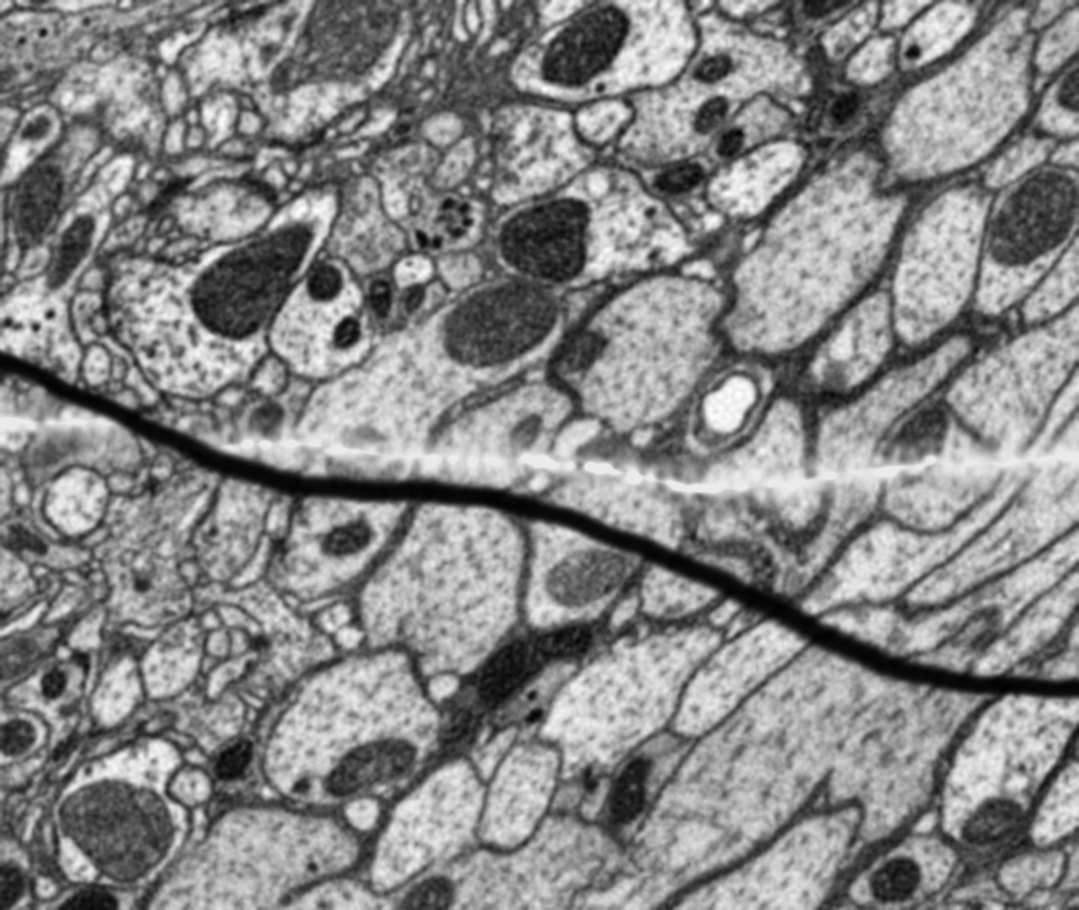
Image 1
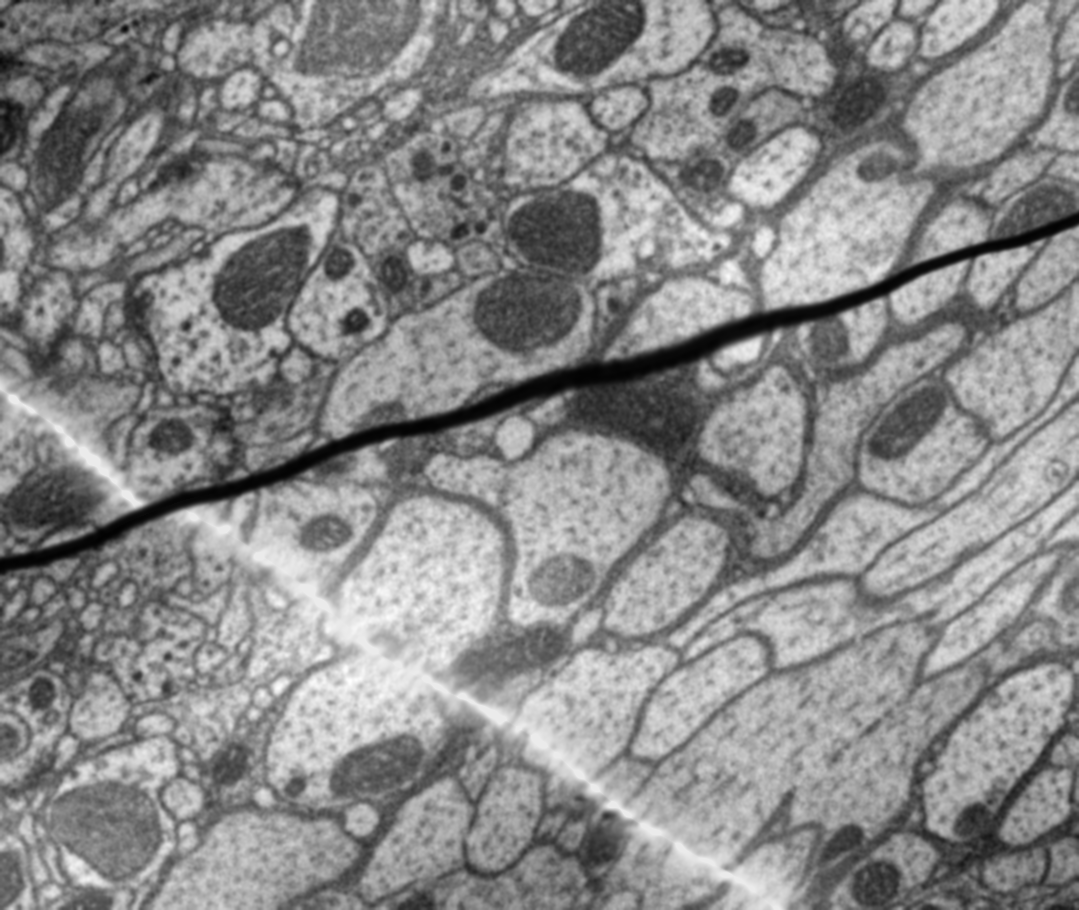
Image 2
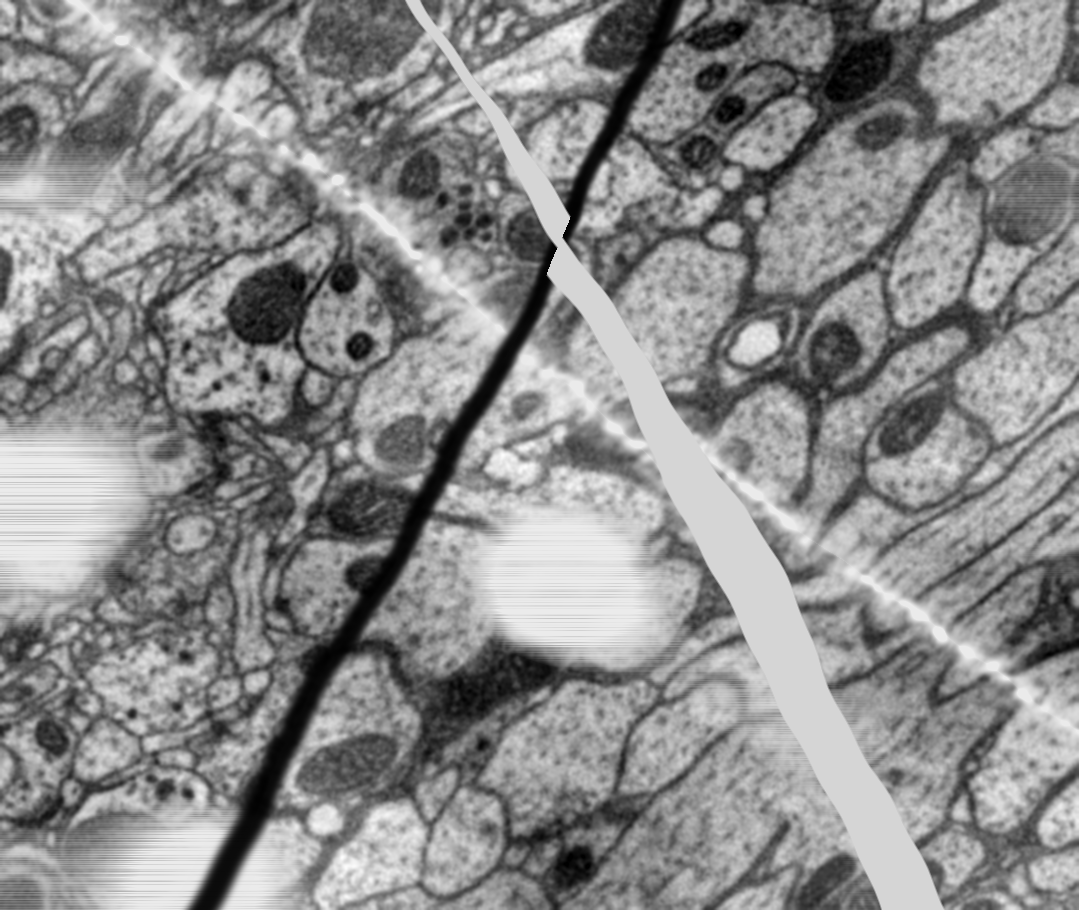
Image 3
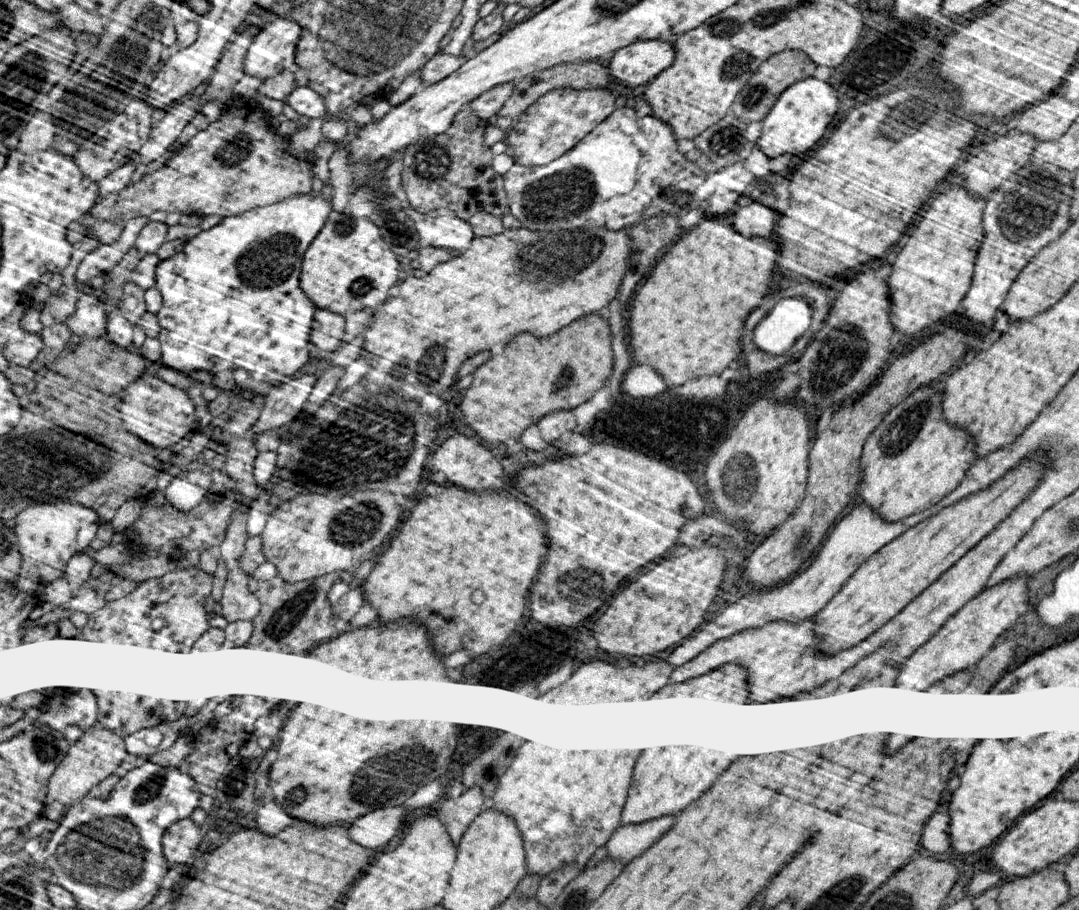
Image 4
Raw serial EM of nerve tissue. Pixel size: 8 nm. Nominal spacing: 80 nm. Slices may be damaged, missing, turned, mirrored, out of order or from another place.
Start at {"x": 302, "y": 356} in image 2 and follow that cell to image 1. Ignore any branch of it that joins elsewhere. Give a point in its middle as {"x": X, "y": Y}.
{"x": 269, "y": 375}

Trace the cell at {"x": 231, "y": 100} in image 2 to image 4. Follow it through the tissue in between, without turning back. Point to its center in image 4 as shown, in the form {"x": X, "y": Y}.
{"x": 272, "y": 50}

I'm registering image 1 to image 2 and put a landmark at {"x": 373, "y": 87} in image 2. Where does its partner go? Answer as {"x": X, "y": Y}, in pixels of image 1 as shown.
{"x": 364, "y": 95}

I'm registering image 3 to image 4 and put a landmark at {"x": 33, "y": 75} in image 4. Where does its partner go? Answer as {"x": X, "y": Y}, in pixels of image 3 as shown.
{"x": 31, "y": 114}

